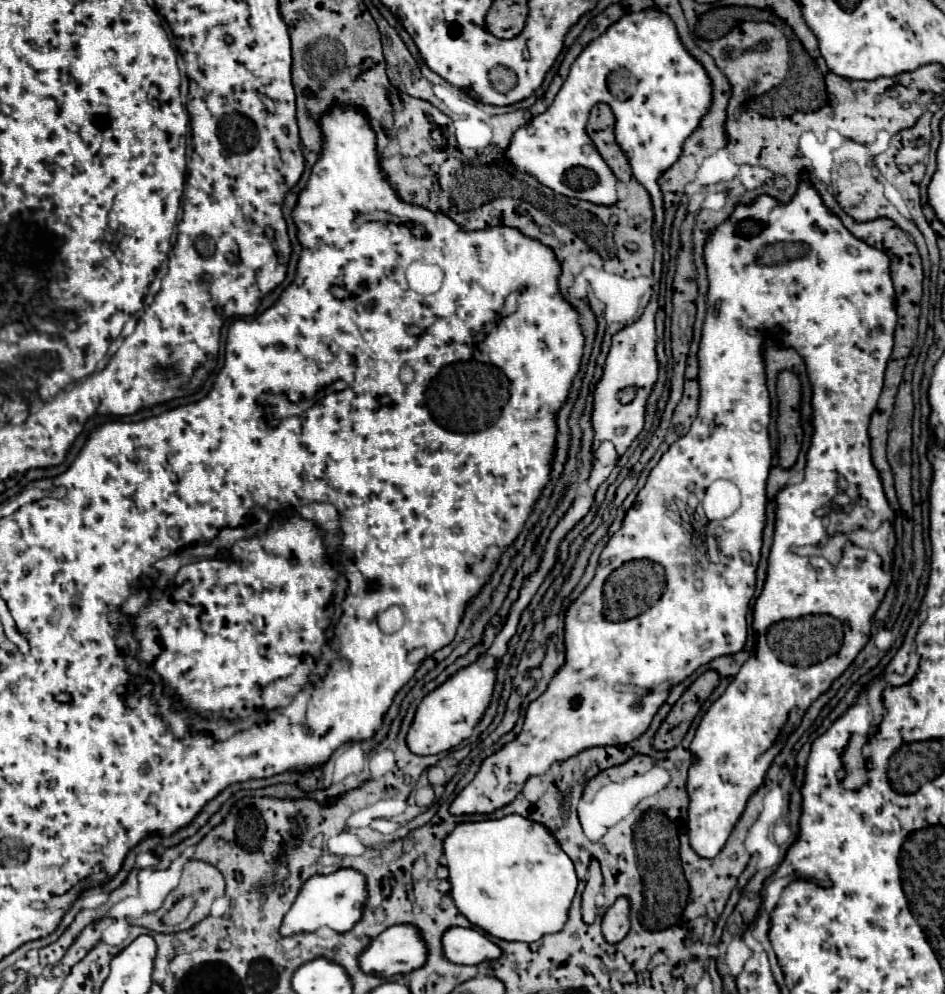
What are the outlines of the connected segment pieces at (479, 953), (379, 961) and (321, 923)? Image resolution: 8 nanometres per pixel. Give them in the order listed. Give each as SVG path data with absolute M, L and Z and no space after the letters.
M448 928L442 934L444 958L454 964L482 964L500 956L500 948L486 934L472 928Z
M410 924L390 926L378 938L374 938L358 956L358 966L366 974L374 974L378 978L390 978L396 974L410 974L426 962L426 944L418 936L418 928Z
M342 868L328 876L312 876L300 890L290 912L284 916L280 934L294 936L300 932L316 932L318 928L332 928L336 932L350 930L360 920L360 908L366 900L366 880L360 872Z

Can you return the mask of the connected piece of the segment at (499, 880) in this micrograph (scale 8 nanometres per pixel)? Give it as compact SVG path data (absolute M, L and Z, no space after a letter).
M518 814L456 826L456 830L444 840L444 866L448 868L450 896L460 914L490 936L506 942L530 944L540 940L544 934L560 932L578 886L572 860L562 852L562 848L558 848L558 842L550 836L550 832L546 832L542 824Z

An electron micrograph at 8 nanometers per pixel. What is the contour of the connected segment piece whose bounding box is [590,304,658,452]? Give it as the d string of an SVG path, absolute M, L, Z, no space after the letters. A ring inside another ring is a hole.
M648 304L644 314L624 326L620 332L612 336L610 352L604 364L604 372L600 382L594 388L594 406L592 406L592 428L594 428L594 444L600 444L602 440L610 440L616 448L616 452L626 452L626 448L632 444L632 440L638 436L638 432L644 426L644 406L646 398L652 392L652 386L658 378L658 362L656 362L656 328L654 328L654 316L656 316L658 304ZM622 388L636 388L636 398L622 406L616 398L618 390Z

